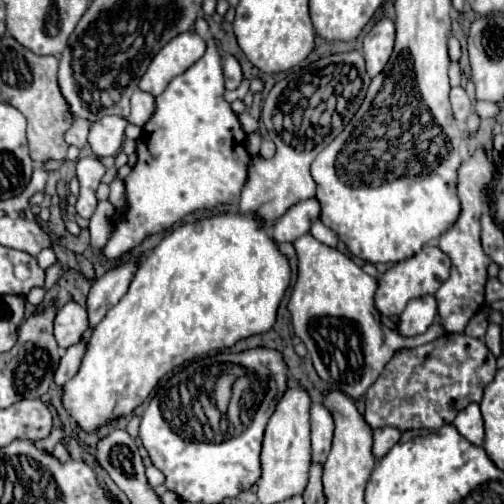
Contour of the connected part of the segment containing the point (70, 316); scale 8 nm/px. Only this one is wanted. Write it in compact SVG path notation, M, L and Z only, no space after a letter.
M66 302L54 322L54 336L62 348L70 348L78 344L88 330L88 312L78 302Z

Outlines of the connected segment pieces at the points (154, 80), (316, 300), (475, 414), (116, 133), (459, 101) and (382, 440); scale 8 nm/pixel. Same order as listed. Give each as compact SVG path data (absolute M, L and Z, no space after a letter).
M184 32L172 38L150 62L140 80L140 90L158 96L166 90L174 76L186 72L206 52L206 42L196 32Z
M312 234L298 238L294 246L298 252L298 280L288 310L292 312L294 332L306 344L318 376L330 386L352 398L360 398L366 394L368 386L376 382L396 350L422 346L444 334L438 322L434 322L422 338L402 338L388 330L382 326L374 308L374 292L378 288L374 276L368 276L350 256L318 242Z
M472 402L464 410L460 410L460 414L454 420L454 426L472 444L480 446L484 442L484 420L482 420L480 406L476 402Z
M104 116L90 126L88 146L96 158L116 156L124 142L124 128L128 120L116 116Z
M458 86L458 88L452 88L452 90L450 90L450 104L452 104L454 118L456 118L458 122L464 122L466 116L470 114L470 108L472 108L466 90L460 88L460 86Z
M392 426L376 428L374 430L374 446L372 446L374 456L382 458L400 440L400 436L402 436L402 432L398 428L392 428Z

